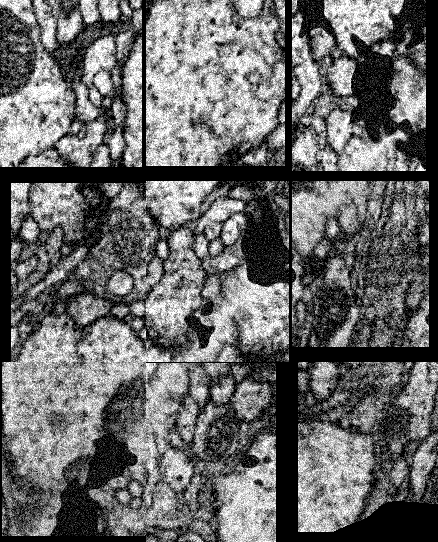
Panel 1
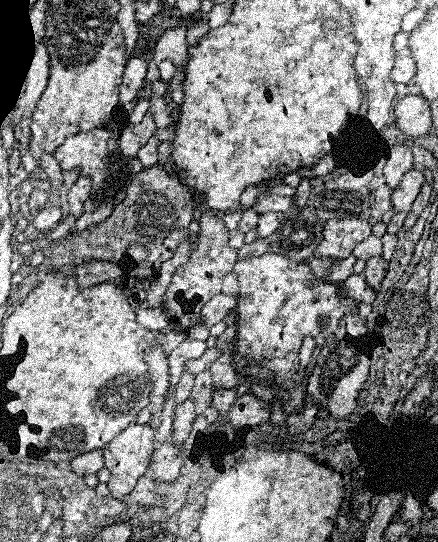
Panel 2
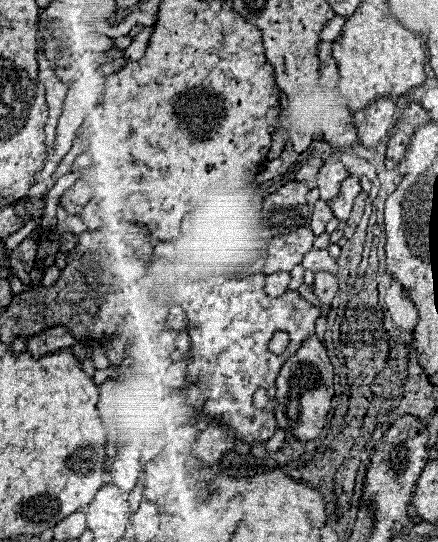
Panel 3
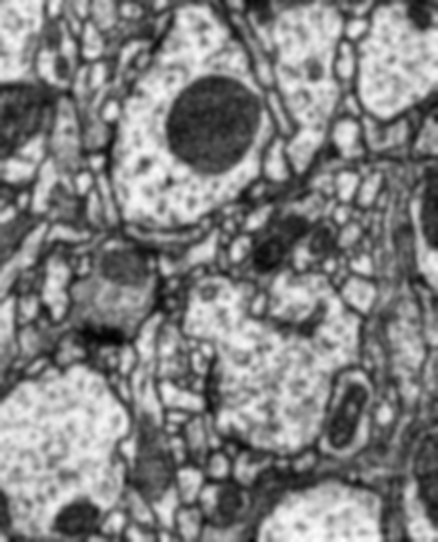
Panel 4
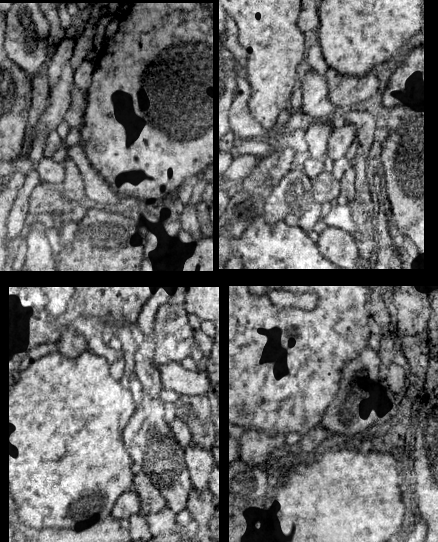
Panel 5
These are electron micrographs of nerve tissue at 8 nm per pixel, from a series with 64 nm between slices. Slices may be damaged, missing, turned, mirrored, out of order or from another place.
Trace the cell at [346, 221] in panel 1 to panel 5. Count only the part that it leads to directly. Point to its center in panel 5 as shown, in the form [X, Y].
[338, 245]

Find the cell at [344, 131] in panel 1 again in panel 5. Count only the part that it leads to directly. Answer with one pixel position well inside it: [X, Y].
[317, 134]

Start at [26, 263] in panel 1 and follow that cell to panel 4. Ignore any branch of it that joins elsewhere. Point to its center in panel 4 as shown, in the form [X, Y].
[29, 307]

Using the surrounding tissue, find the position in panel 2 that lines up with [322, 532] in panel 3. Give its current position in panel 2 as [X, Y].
[341, 519]

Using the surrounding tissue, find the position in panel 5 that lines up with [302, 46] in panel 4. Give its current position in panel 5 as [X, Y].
[264, 1]

